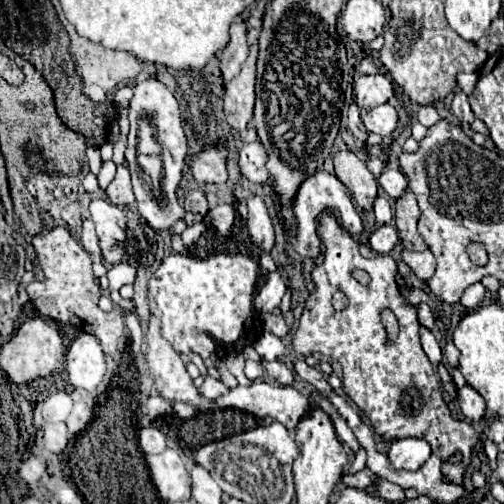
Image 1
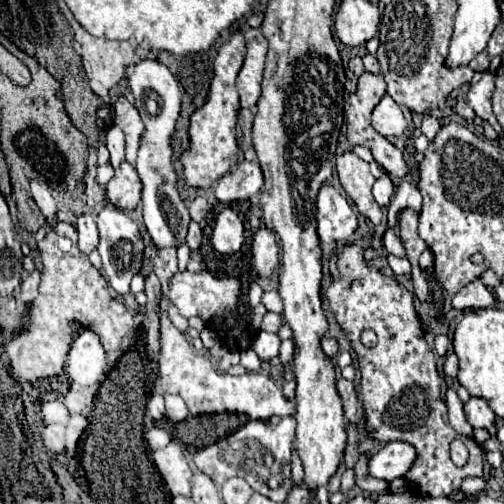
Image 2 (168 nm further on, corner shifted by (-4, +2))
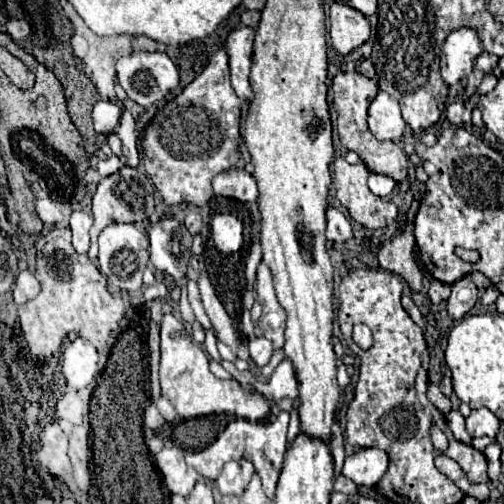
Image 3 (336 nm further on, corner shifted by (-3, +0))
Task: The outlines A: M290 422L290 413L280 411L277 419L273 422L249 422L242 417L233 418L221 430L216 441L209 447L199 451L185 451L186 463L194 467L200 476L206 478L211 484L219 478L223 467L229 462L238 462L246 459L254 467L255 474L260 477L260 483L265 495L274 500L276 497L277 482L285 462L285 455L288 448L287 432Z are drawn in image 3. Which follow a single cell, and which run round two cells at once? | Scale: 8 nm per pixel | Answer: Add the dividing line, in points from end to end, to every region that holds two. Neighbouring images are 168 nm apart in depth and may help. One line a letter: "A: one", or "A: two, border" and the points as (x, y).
A: one

